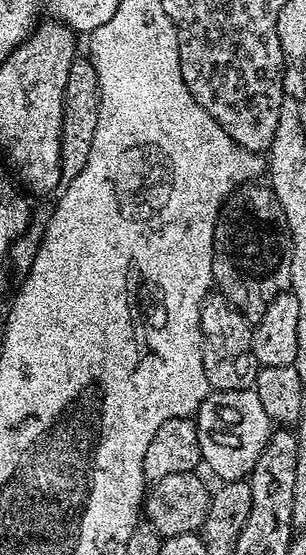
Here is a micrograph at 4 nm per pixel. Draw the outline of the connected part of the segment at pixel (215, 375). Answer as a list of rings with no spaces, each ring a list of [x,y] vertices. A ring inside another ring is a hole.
[[[222,295],[204,297],[204,305],[200,308],[200,353],[209,389],[229,392],[253,387],[258,365],[252,353],[249,321]]]

